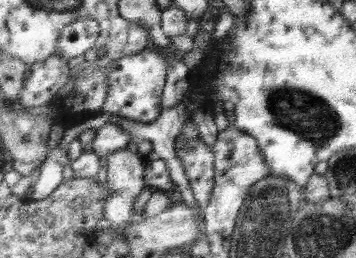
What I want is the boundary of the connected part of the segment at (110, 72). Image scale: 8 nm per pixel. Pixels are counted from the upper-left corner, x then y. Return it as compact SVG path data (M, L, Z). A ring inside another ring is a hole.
M146 47L138 53L111 61L112 64L106 70L108 94L103 103L103 113L120 115L142 123L156 120L163 111L162 95L167 83L167 73L171 69L171 58L176 57L180 61L184 59L184 54L182 50L172 52L170 48Z

